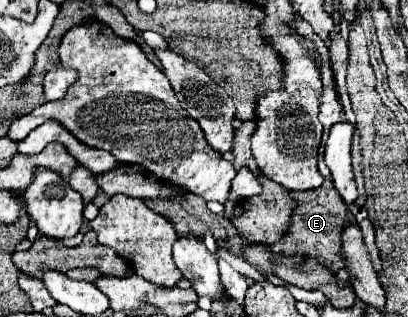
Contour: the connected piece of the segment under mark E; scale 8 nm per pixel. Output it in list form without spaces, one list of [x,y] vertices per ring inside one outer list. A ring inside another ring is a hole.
[[[324,178],[324,184],[320,188],[306,190],[306,192],[290,192],[290,196],[298,202],[298,206],[294,208],[294,212],[290,216],[290,228],[288,228],[286,236],[282,236],[274,244],[270,244],[268,246],[270,252],[286,254],[286,256],[298,254],[298,256],[306,256],[306,258],[316,258],[320,264],[328,266],[330,272],[338,274],[338,270],[344,266],[342,256],[340,256],[340,250],[342,250],[340,234],[342,234],[344,224],[350,220],[350,214],[344,208],[344,202],[332,184],[332,178]]]

